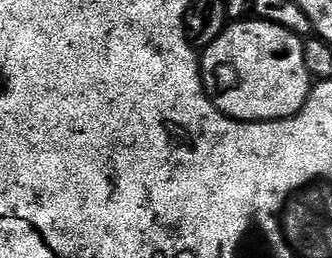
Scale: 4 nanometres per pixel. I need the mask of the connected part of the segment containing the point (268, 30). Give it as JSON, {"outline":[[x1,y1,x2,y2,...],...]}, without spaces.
{"outline":[[256,19,234,21,226,25,223,35,219,35,219,39,215,39,215,43,208,45,200,54,205,92,219,112,236,121,285,121,289,117,296,117,298,111,309,102,315,84,307,71,304,51,305,41,302,38,283,27,275,27,275,23]]}

